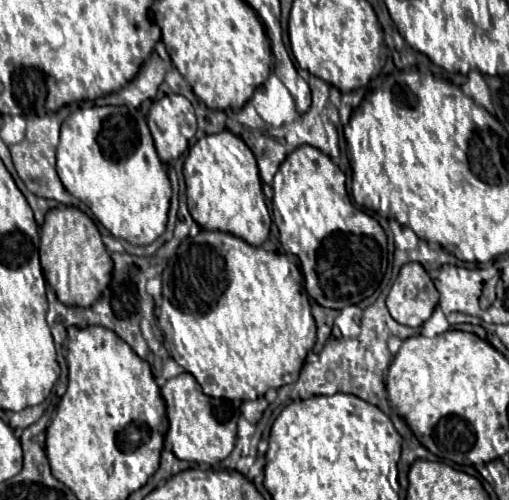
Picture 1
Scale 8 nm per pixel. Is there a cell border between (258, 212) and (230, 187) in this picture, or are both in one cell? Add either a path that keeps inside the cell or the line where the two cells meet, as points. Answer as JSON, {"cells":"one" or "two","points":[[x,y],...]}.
{"cells":"one","points":[[254,215],[245,207]]}

